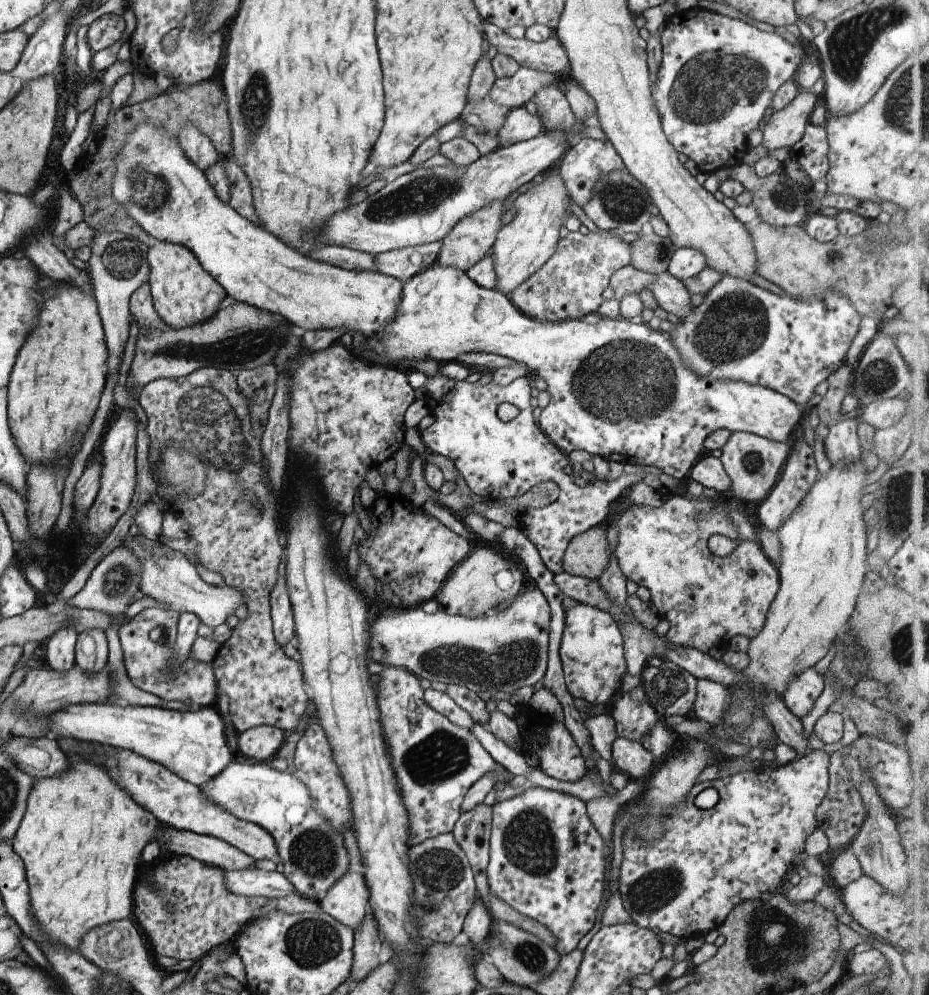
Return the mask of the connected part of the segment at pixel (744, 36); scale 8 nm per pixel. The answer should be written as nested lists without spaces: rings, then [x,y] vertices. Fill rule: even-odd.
[[[697,6],[696,8],[684,11],[680,13],[672,14],[666,20],[666,28],[662,32],[660,40],[662,43],[662,58],[659,64],[658,74],[655,77],[655,82],[652,83],[652,98],[655,100],[659,115],[661,116],[662,128],[670,141],[670,144],[678,152],[686,154],[688,158],[691,158],[696,162],[697,168],[700,172],[711,174],[718,169],[728,168],[731,169],[736,165],[742,163],[742,158],[746,156],[750,147],[747,141],[747,136],[753,130],[758,129],[760,126],[760,120],[764,118],[766,109],[772,106],[773,96],[776,91],[786,82],[794,79],[800,63],[803,61],[805,56],[804,50],[799,42],[794,44],[786,41],[781,34],[776,32],[769,33],[767,31],[759,30],[757,27],[746,23],[740,19],[733,19],[726,15],[721,15],[707,8],[707,6]]]

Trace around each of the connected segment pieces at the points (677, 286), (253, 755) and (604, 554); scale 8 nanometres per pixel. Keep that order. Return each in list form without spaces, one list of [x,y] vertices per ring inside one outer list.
[[[667,271],[657,275],[654,283],[648,287],[662,310],[672,312],[681,319],[693,311],[694,307],[690,306],[691,294],[685,284]]]
[[[270,725],[252,727],[238,735],[238,757],[265,762],[276,754],[284,743],[286,735],[278,727],[271,727]]]
[[[589,528],[574,537],[563,556],[563,572],[596,581],[609,563],[611,550],[602,528]]]

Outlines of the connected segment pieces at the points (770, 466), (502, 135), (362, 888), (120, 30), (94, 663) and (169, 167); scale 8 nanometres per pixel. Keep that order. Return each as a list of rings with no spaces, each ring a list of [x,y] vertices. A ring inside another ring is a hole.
[[[733,432],[721,448],[722,456],[719,459],[730,477],[730,490],[734,496],[744,502],[762,502],[777,483],[791,450],[788,443],[771,441],[752,433]]]
[[[525,107],[511,109],[505,118],[503,127],[497,134],[500,147],[506,147],[506,144],[515,145],[516,143],[527,141],[544,132],[543,122],[537,114],[532,116]]]
[[[356,867],[348,868],[318,903],[322,911],[354,930],[370,912],[364,874]]]
[[[104,14],[89,25],[86,42],[92,53],[104,50],[128,34],[130,24],[126,23],[123,16]]]
[[[86,629],[77,634],[76,666],[87,673],[97,673],[107,664],[109,646],[105,630]]]
[[[152,122],[139,125],[136,130],[130,132],[129,139],[126,144],[123,144],[122,150],[118,152],[116,158],[117,171],[115,172],[115,179],[113,180],[113,196],[127,208],[127,214],[130,215],[151,237],[159,241],[168,241],[171,243],[181,244],[189,248],[202,268],[218,281],[218,284],[224,288],[226,294],[232,296],[234,300],[240,303],[248,303],[255,306],[262,311],[272,313],[273,315],[280,316],[286,320],[290,326],[300,326],[302,330],[315,331],[318,329],[342,329],[344,332],[352,333],[353,330],[362,332],[364,336],[369,339],[370,337],[381,337],[387,324],[393,321],[394,315],[397,314],[398,301],[401,297],[403,283],[397,278],[383,275],[380,272],[374,271],[349,271],[322,261],[314,260],[308,255],[303,255],[292,247],[284,244],[277,236],[270,234],[266,229],[260,225],[255,225],[247,218],[240,216],[230,204],[224,204],[217,196],[215,188],[209,183],[207,176],[195,165],[190,162],[183,155],[183,150],[179,145],[178,140],[174,136],[170,136],[166,130],[154,126]]]

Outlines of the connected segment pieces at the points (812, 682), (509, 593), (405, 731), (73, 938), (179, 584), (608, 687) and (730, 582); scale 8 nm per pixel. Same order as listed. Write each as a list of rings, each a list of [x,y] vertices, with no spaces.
[[[814,668],[806,669],[791,681],[782,694],[784,704],[797,719],[811,712],[825,687],[823,677]]]
[[[490,548],[475,549],[471,556],[467,556],[453,568],[435,594],[439,611],[469,619],[489,614],[501,603],[514,599],[521,592],[523,584],[526,583],[526,574],[519,567],[514,558],[508,561]]]
[[[386,667],[379,676],[380,680],[376,683],[375,690],[381,712],[381,729],[389,747],[397,789],[407,809],[409,818],[407,844],[411,847],[430,837],[452,833],[456,821],[463,813],[461,804],[468,789],[489,772],[497,776],[497,782],[503,781],[506,778],[506,770],[497,764],[497,761],[467,728],[452,724],[448,718],[437,713],[424,702],[419,678],[410,671],[399,667]]]
[[[66,754],[69,760],[69,767],[62,772],[61,775],[57,777],[42,777],[36,779],[36,784],[34,784],[30,796],[28,798],[28,808],[25,811],[23,819],[21,820],[20,828],[18,828],[15,838],[12,840],[13,849],[18,853],[18,856],[22,858],[25,864],[26,878],[29,884],[29,897],[31,904],[31,911],[33,915],[38,919],[41,926],[41,931],[44,936],[50,940],[50,942],[60,943],[69,949],[78,949],[81,943],[81,938],[91,929],[101,924],[106,924],[112,921],[119,921],[125,919],[126,917],[131,917],[133,914],[133,892],[135,884],[138,880],[138,869],[142,861],[140,856],[144,847],[153,841],[159,843],[162,852],[162,844],[165,844],[167,852],[172,855],[186,855],[196,860],[205,862],[207,865],[212,865],[221,868],[224,872],[230,871],[243,871],[246,869],[258,869],[255,860],[240,852],[237,848],[230,846],[227,842],[220,840],[216,837],[211,837],[208,835],[199,835],[192,831],[185,831],[182,829],[177,829],[176,827],[170,827],[168,824],[163,826],[163,823],[159,821],[150,811],[147,811],[141,804],[138,804],[134,798],[129,795],[127,790],[124,790],[118,781],[115,781],[109,772],[104,768],[103,758],[102,764],[90,759],[90,756],[78,757]]]
[[[137,535],[127,537],[123,541],[126,547],[134,551],[137,559],[142,563],[139,590],[147,597],[152,597],[169,604],[172,609],[179,613],[195,614],[202,623],[215,629],[224,624],[236,608],[245,602],[243,592],[238,589],[225,586],[214,586],[206,583],[198,575],[196,567],[186,560],[186,557],[178,551],[168,548],[159,540],[153,541]]]
[[[584,603],[565,609],[559,653],[569,693],[588,704],[616,704],[623,693],[620,688],[622,676],[627,672],[623,648],[623,636],[610,613]]]
[[[666,494],[662,506],[659,507],[653,507],[650,505],[630,506],[628,510],[622,514],[620,520],[618,520],[619,537],[617,540],[616,552],[614,554],[624,576],[632,582],[635,582],[638,586],[648,588],[650,591],[649,600],[658,609],[659,618],[666,619],[669,622],[670,628],[665,634],[667,642],[674,647],[686,647],[702,651],[703,654],[708,653],[708,650],[712,650],[712,648],[727,648],[730,638],[734,638],[734,636],[738,636],[738,634],[747,636],[750,639],[754,638],[754,636],[756,636],[764,626],[767,610],[769,609],[771,602],[774,600],[780,584],[778,569],[768,560],[758,542],[740,542],[740,546],[737,546],[733,553],[728,557],[720,558],[710,552],[708,549],[708,538],[710,538],[712,534],[722,534],[732,540],[741,539],[741,534],[737,529],[737,526],[733,523],[733,520],[729,517],[729,513],[721,507],[717,509],[718,506],[720,507],[721,504],[717,499],[689,499],[687,496],[678,496],[678,494]]]

